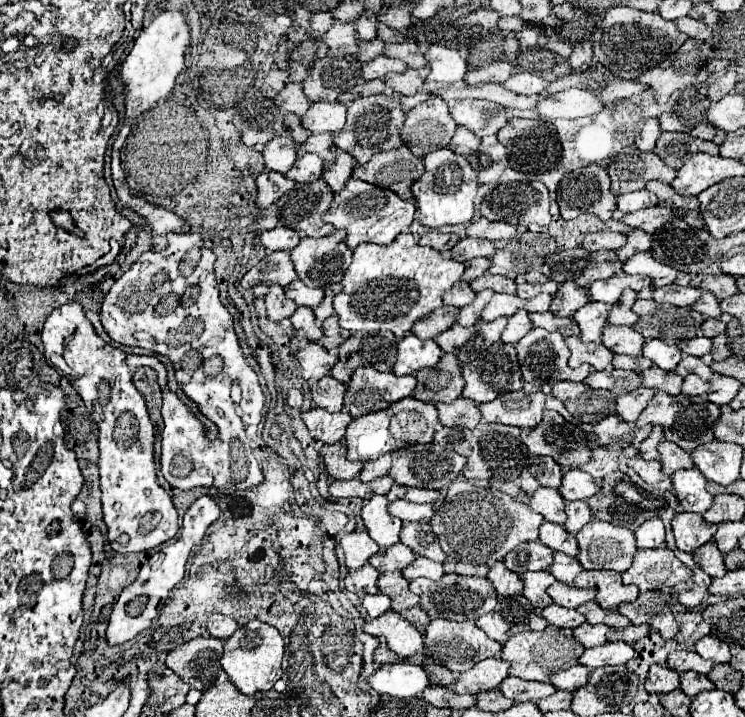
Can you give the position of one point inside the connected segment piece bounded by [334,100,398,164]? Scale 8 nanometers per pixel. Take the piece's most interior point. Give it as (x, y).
(367, 130)

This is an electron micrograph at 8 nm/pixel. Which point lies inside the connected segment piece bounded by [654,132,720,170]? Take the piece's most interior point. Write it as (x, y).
(674, 148)

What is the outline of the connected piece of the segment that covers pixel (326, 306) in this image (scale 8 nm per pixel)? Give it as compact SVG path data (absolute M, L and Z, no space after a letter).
M326 288L324 292L326 292L326 294L324 294L322 304L320 304L318 308L314 308L314 316L316 316L316 320L318 320L320 324L322 324L328 316L334 314L334 310L332 310L332 298L334 298L334 292L332 292L330 288Z

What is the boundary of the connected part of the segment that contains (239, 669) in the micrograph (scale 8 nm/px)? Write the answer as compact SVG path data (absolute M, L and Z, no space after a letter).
M250 620L248 624L240 626L228 640L224 640L224 652L220 658L220 666L228 674L230 682L242 694L254 694L260 690L272 690L272 686L280 680L282 654L284 654L284 640L278 634L278 630L258 620Z

